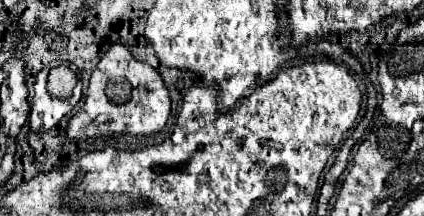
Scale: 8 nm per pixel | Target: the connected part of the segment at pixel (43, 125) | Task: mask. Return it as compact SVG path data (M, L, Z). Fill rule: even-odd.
M50 67L42 69L38 73L36 85L34 85L34 121L30 121L30 127L38 133L48 131L52 127L56 127L60 123L60 119L70 113L74 109L74 105L80 101L82 97L82 83L76 85L74 93L68 99L56 99L50 95L48 87L46 87L46 79L48 79Z

